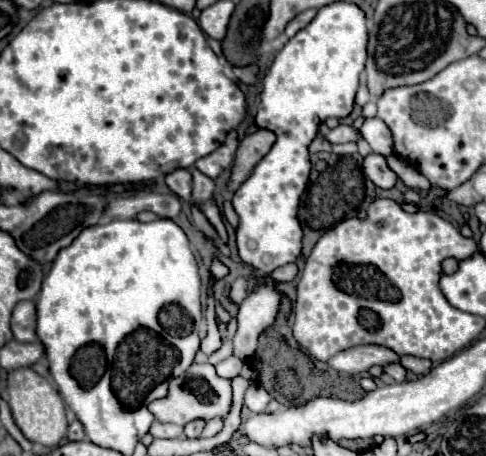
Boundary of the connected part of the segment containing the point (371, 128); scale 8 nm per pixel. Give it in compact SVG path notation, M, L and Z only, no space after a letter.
M369 118L359 128L361 136L367 140L371 150L381 156L393 154L393 136L389 134L389 128L379 118Z

